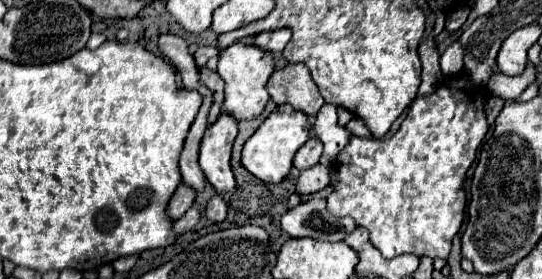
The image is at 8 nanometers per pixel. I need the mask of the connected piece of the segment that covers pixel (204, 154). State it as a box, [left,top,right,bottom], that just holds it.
[199,113,237,195]

